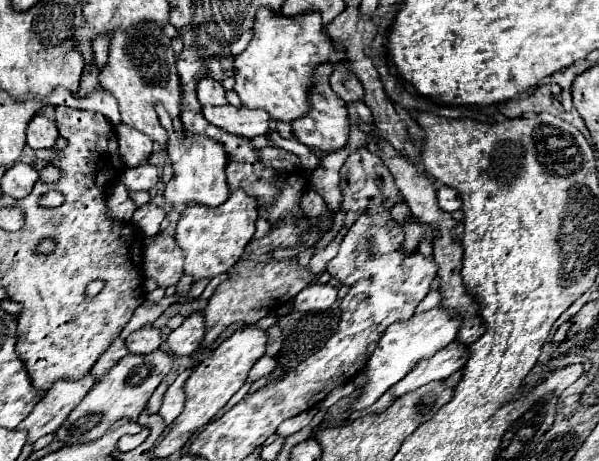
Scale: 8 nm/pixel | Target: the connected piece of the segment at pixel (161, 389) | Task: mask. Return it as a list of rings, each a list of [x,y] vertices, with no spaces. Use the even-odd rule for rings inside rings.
[[[164,380],[154,391],[146,406],[146,409],[147,411],[149,411],[149,413],[158,413],[162,404],[163,395],[168,387],[169,383]]]

